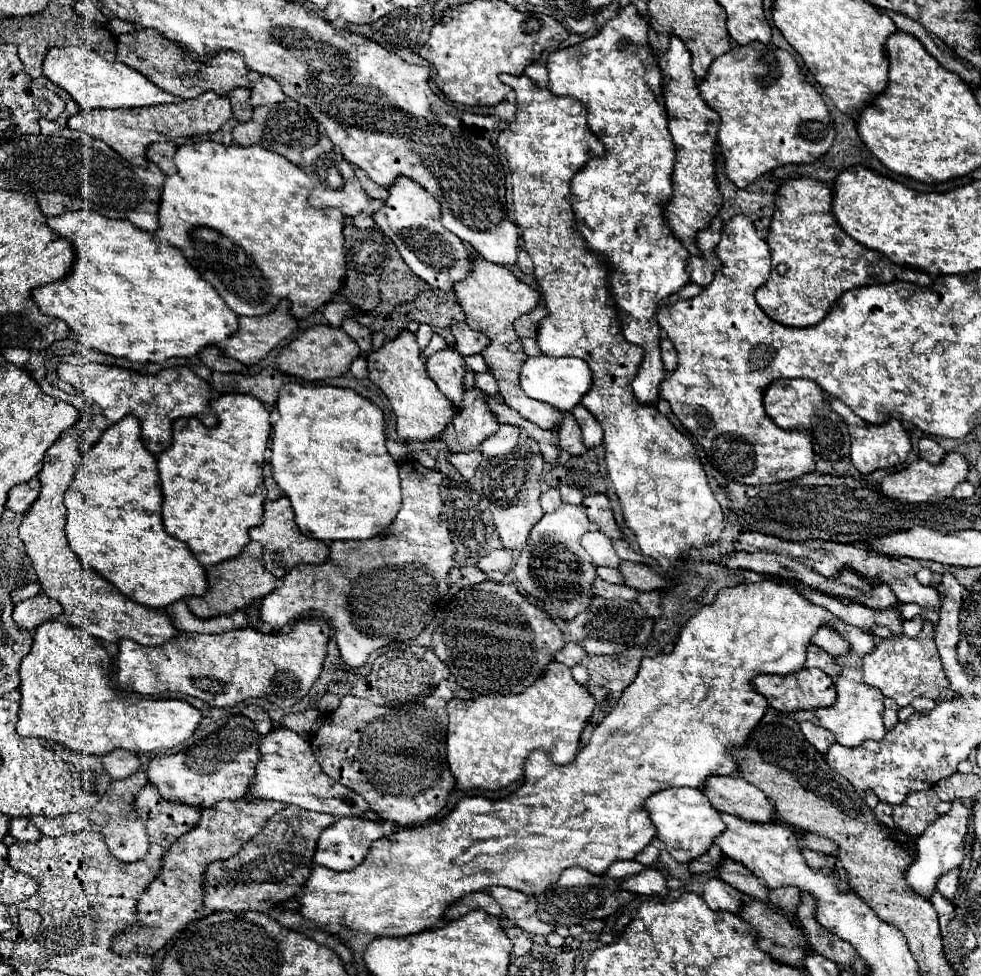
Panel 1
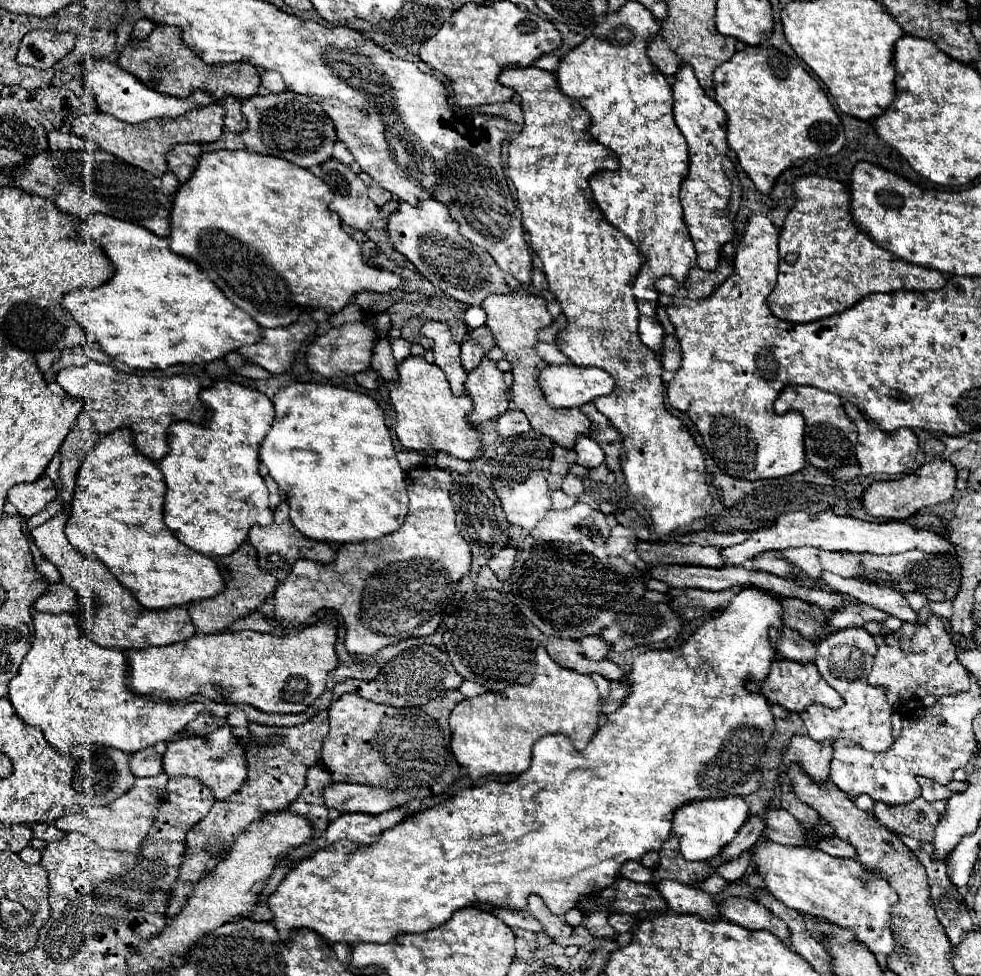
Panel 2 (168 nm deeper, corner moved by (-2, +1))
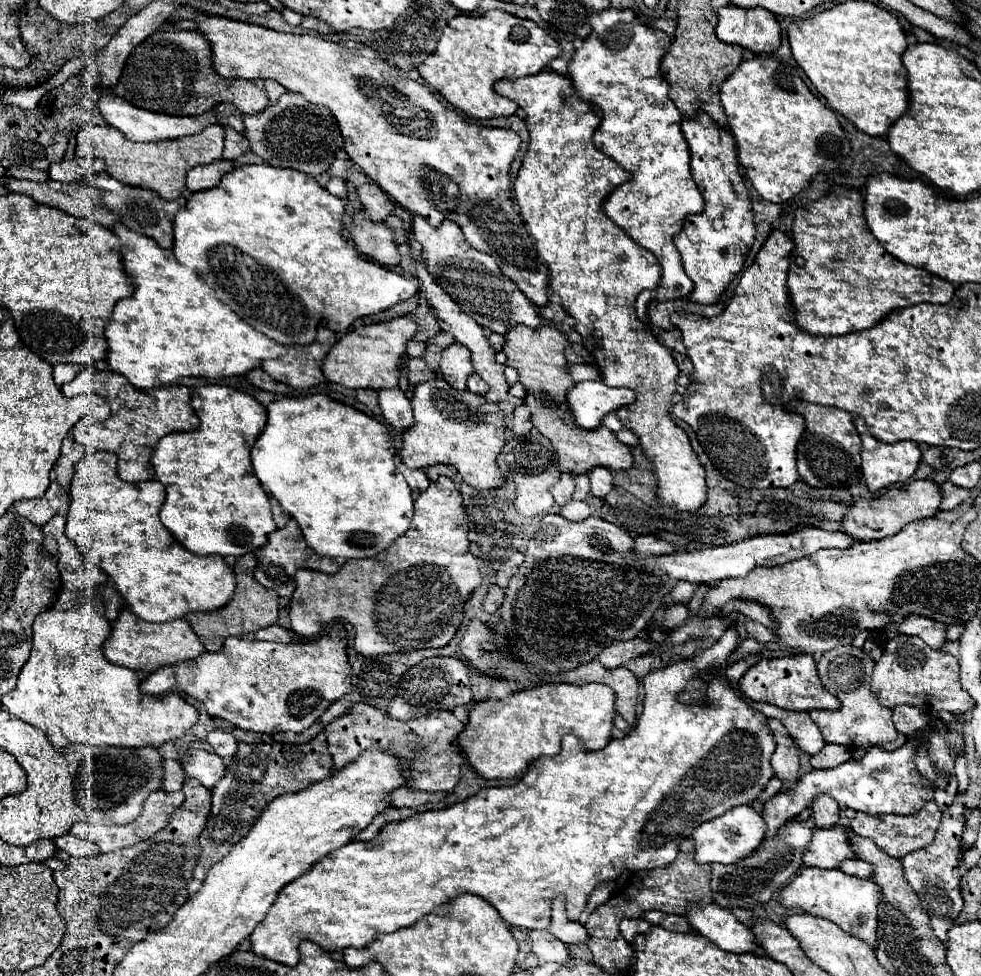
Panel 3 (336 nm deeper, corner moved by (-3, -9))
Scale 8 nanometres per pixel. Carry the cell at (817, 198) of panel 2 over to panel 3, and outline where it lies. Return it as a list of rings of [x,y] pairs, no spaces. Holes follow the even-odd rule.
[[[849,189],[847,193],[839,195],[829,193],[821,199],[810,203],[803,213],[803,219],[793,223],[793,251],[791,251],[791,265],[787,287],[791,293],[791,305],[795,309],[795,321],[801,331],[811,335],[845,335],[851,331],[863,331],[879,323],[889,311],[917,305],[917,303],[949,303],[955,287],[923,269],[915,269],[891,257],[881,243],[871,235],[865,215],[863,215],[863,197]],[[795,257],[803,257],[805,265],[797,267]]]

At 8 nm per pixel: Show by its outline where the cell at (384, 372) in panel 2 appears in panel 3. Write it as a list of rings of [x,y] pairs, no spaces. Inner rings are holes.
[[[391,387],[391,389],[381,389],[379,391],[379,405],[383,411],[383,417],[397,429],[405,431],[413,425],[413,411],[411,403],[405,395],[403,389]]]

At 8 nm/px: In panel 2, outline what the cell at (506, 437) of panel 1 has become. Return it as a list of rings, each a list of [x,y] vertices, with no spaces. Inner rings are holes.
[[[510,409],[510,411],[506,411],[504,415],[498,417],[496,427],[498,427],[500,437],[514,437],[514,435],[520,435],[520,433],[528,431],[530,423],[528,423],[528,419],[522,411]]]

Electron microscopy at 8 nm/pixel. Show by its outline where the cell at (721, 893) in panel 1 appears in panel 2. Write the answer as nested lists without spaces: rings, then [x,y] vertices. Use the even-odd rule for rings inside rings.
[[[730,897],[728,901],[720,903],[720,911],[728,921],[732,921],[736,925],[742,925],[750,931],[764,929],[764,931],[770,931],[772,935],[776,935],[784,943],[790,941],[788,925],[782,919],[778,919],[776,915],[772,915],[772,911],[768,911],[758,901],[744,899],[744,897]]]

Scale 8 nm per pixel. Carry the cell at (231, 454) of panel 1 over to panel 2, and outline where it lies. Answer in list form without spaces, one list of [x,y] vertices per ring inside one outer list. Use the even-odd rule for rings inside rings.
[[[228,379],[216,381],[212,387],[202,389],[200,401],[208,411],[208,419],[202,425],[178,421],[172,423],[168,429],[170,451],[160,461],[160,471],[164,473],[168,485],[164,501],[164,523],[190,549],[208,557],[212,555],[222,557],[234,553],[244,541],[248,541],[250,527],[272,523],[268,487],[258,473],[260,459],[256,447],[260,447],[260,439],[266,437],[274,421],[274,405],[264,393]]]

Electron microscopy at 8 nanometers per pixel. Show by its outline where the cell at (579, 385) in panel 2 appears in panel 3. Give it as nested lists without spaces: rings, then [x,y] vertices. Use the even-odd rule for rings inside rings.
[[[581,381],[567,391],[567,405],[577,427],[595,429],[601,425],[603,415],[635,401],[631,389],[609,387],[601,381]]]

